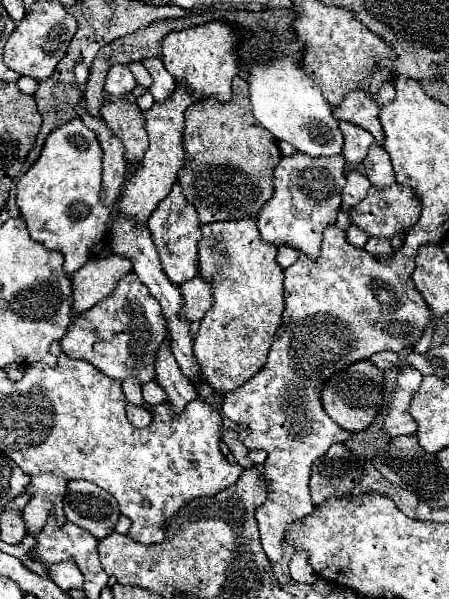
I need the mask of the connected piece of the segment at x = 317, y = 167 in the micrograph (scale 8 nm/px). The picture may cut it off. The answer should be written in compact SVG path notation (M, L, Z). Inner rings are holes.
M294 153L282 157L274 169L274 195L258 213L258 231L266 243L276 247L288 245L300 249L310 259L320 257L320 243L324 229L336 223L342 209L342 189L346 185L344 177L344 157L310 157Z

